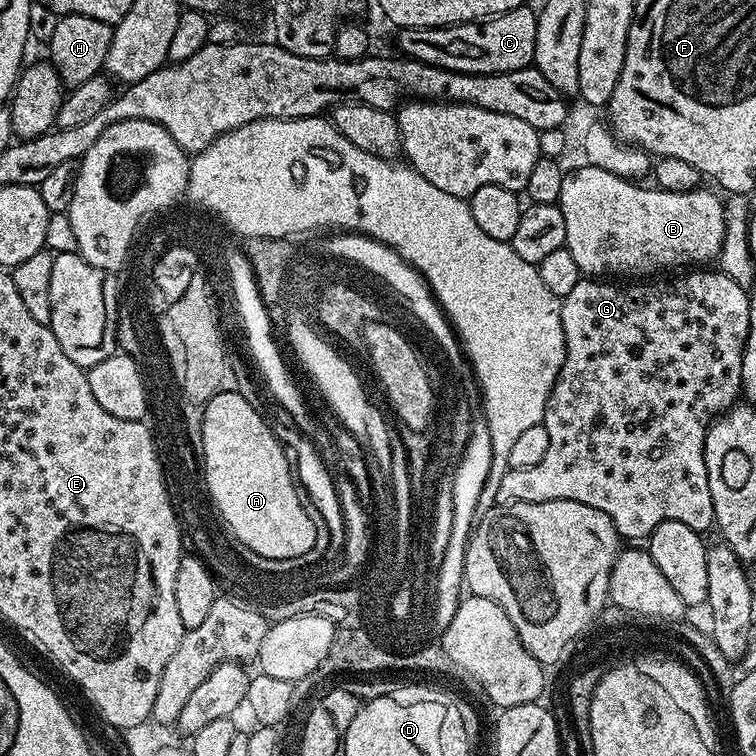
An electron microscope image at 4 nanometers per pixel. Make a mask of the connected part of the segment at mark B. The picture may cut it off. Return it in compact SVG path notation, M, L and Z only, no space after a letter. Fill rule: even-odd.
M589 163L583 167L565 175L558 201L562 218L566 218L566 246L574 254L581 273L592 278L648 278L655 268L680 270L685 266L704 266L707 260L715 261L719 257L726 230L726 204L714 193L707 192L707 187L691 188L689 192L667 192L655 186L640 188L644 186L618 178L610 170Z

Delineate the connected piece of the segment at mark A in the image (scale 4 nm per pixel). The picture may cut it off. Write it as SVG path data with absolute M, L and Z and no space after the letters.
M240 392L218 394L218 398L208 403L202 422L202 446L204 477L212 502L237 545L243 546L261 561L298 558L314 546L316 527L305 510L302 510L302 503L298 502L298 484L294 479L293 465L286 458L268 423L260 417L258 410L254 410L254 406L250 406L250 402L246 402L246 398L242 398Z

